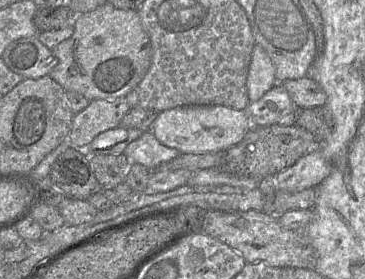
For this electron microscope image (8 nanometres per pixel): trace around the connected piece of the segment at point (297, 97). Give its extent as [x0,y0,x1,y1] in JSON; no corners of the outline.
[279,76,326,110]

